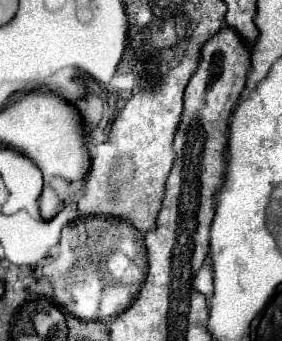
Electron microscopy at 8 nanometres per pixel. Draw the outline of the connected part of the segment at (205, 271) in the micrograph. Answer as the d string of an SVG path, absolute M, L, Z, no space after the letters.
M203 263L203 267L199 269L197 277L195 277L195 289L203 295L207 295L207 299L213 297L213 271L211 265Z

